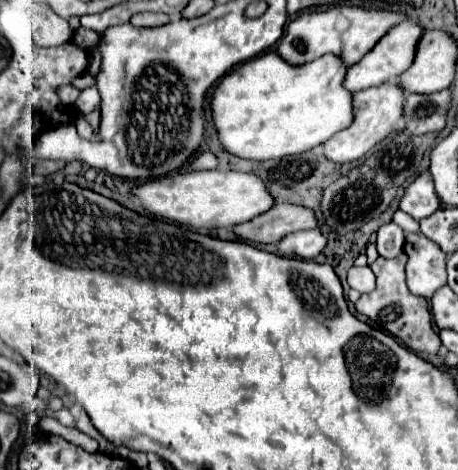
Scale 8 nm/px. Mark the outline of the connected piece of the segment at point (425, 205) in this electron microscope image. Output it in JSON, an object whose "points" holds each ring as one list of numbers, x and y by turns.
{"points":[[425,169,415,177,413,183,409,183,405,187,405,193,399,201,399,209,419,221,419,219,435,213,437,207,439,207,439,195,435,191,431,173]]}

